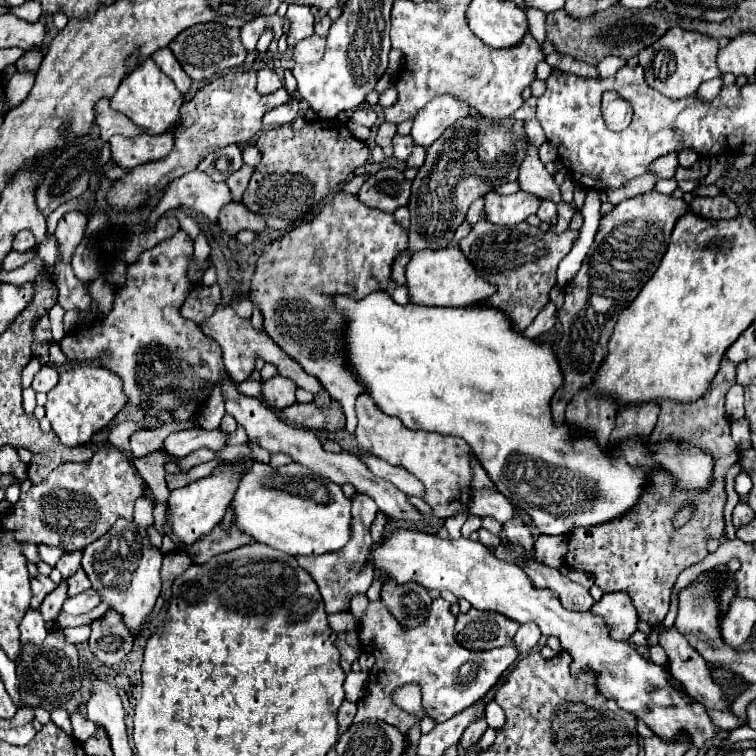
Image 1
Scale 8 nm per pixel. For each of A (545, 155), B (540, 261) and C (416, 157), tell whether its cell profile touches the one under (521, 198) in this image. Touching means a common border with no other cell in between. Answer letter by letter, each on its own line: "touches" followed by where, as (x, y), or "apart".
A: apart
B: touches (504, 224)
C: apart

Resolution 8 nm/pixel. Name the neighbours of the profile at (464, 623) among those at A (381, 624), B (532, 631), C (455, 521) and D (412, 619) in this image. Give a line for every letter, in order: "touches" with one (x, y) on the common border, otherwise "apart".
A: touches (468, 647)
B: touches (515, 633)
C: apart
D: apart

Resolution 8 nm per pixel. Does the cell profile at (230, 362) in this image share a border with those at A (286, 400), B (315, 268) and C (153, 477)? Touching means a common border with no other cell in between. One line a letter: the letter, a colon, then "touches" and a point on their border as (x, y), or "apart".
A: touches (288, 378)
B: touches (292, 358)
C: apart

